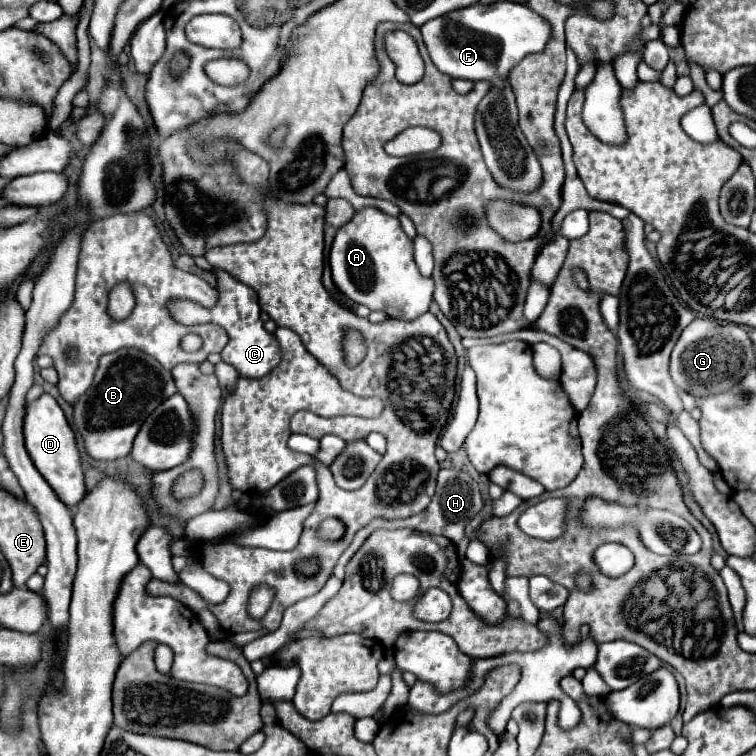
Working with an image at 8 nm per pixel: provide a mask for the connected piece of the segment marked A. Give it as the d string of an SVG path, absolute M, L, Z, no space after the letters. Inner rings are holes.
M364 207L344 223L330 249L330 267L336 287L352 301L368 309L386 311L388 317L416 319L428 311L432 301L434 281L420 275L414 263L412 239L400 227L400 221L376 207Z

